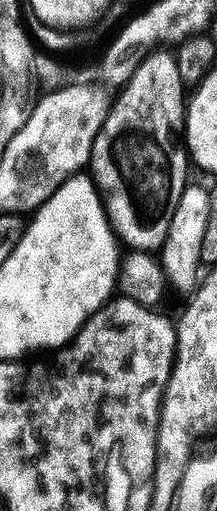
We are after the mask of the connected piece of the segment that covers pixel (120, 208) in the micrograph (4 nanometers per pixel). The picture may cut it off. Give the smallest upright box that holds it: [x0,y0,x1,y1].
[88,52,191,251]

